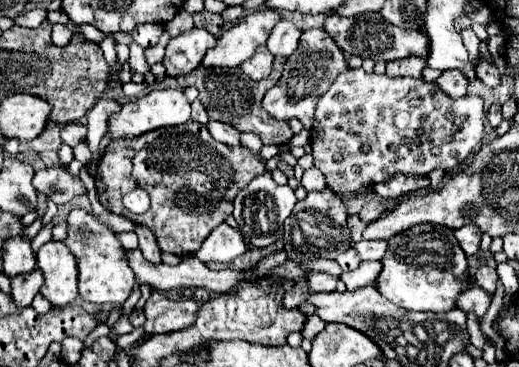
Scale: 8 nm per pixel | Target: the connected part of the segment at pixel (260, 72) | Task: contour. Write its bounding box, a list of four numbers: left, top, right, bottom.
[241,46,275,80]

